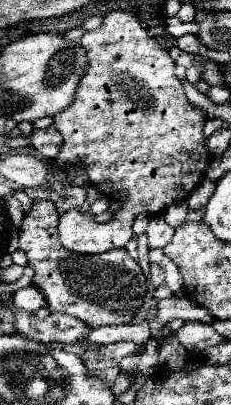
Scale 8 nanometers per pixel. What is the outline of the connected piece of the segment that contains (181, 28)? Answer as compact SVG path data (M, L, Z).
M176 16L165 19L165 29L169 31L169 35L173 35L173 37L181 37L181 35L185 35L185 33L197 35L197 31L199 31L199 27L197 27L195 21L183 23L183 21Z

